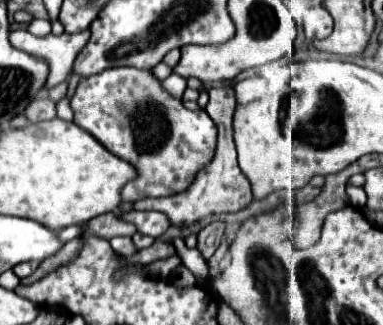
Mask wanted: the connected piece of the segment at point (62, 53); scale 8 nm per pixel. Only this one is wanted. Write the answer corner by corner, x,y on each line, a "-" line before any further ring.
17,29
9,35
9,41
13,47
17,49
25,49
27,53
33,53
41,59
45,59
51,67
51,77
45,85
45,89
41,93
45,93
49,87
63,83
73,67
73,61
77,59
79,51
87,45
89,41
89,31
85,33
61,33
61,35
53,35
49,33
47,37
37,37
31,35
25,29

